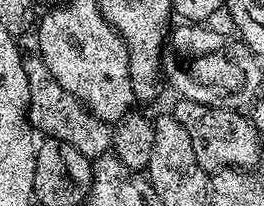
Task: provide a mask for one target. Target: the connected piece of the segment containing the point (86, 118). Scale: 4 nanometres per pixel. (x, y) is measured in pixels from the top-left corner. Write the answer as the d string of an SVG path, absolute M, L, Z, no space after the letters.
M38 55L28 56L24 60L25 75L29 79L29 107L27 115L31 119L31 128L38 131L44 138L69 143L81 151L81 155L102 157L112 152L111 131L112 126L101 120L97 115L90 113L76 97L69 95L57 79L45 67L43 58Z

